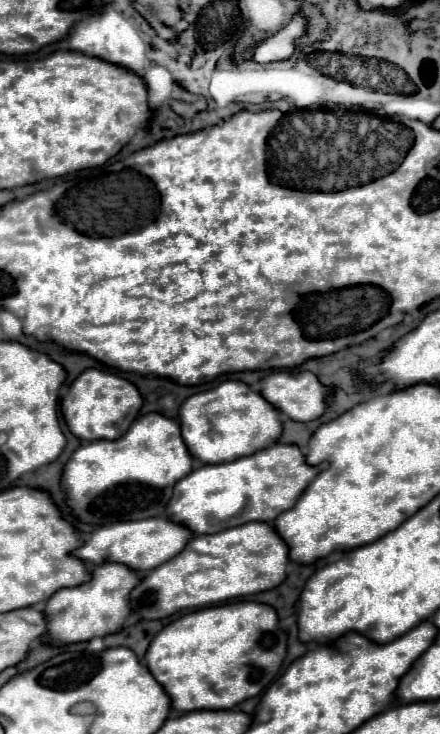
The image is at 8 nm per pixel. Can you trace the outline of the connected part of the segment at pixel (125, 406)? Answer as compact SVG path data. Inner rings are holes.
M100 369L82 371L70 385L68 395L60 403L62 417L72 435L86 441L122 437L122 433L126 433L130 423L136 419L138 415L136 411L140 411L140 407L142 407L142 397L130 381L112 373L104 373Z

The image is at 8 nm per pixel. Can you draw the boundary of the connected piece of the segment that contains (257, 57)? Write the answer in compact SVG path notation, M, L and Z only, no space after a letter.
M296 17L296 25L298 31L294 29L292 33L286 29L280 29L278 33L258 41L252 49L252 59L256 63L276 63L276 61L286 61L292 57L292 53L296 51L296 41L304 37L306 33L306 19L302 19L302 23L298 23L300 17Z

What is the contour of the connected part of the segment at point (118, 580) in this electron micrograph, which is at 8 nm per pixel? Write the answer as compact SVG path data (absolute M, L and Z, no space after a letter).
M122 565L92 567L90 581L72 589L60 589L46 601L42 609L42 615L46 619L46 633L42 635L42 641L46 645L64 647L70 643L90 641L92 637L116 633L130 615L130 609L126 609L126 593L134 589L134 581L138 581L136 573L122 569Z

